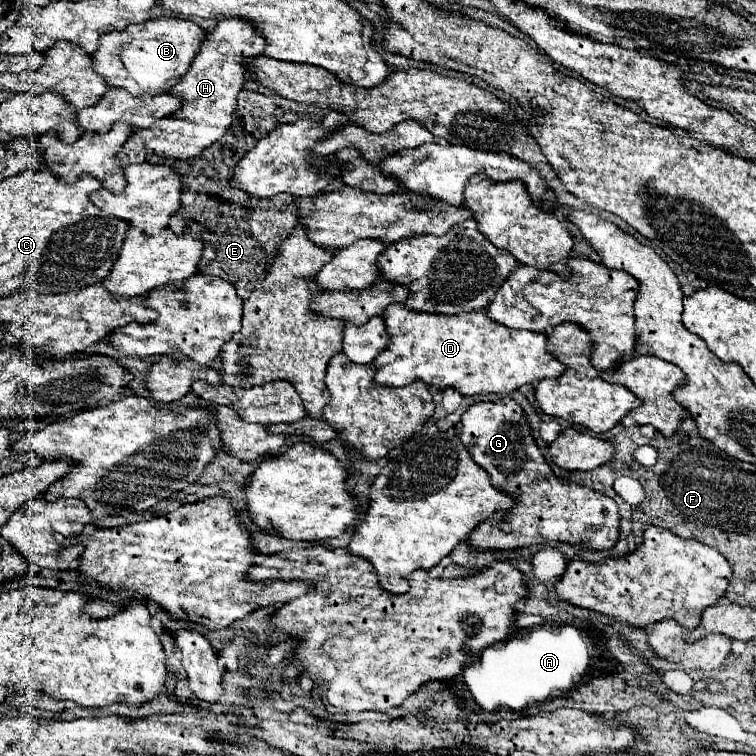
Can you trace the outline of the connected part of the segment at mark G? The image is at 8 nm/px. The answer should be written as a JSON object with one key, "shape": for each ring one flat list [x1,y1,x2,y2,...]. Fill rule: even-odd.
{"shape":[[512,398,472,404,460,420,462,440,470,446,474,462,488,470,494,486,514,496,516,504,506,512,508,522,498,522,498,514,482,522,472,534,470,544,478,550,512,550,540,542,568,542,584,548,612,548,620,538,618,504,606,494,588,486,564,482,556,476,542,456,524,410]]}

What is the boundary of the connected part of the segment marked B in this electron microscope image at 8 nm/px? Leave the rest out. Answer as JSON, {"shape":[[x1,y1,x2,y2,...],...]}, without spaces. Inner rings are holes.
{"shape":[[164,16,148,20,144,24,128,26,120,32,110,32,100,38,100,46,94,52,94,70,104,76,110,86,126,88,134,96,142,94,164,94,168,92,190,68,194,54,200,52,200,46,206,38,206,32,192,20]]}

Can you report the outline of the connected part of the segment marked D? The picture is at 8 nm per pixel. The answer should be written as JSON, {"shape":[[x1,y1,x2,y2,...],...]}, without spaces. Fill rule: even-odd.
{"shape":[[390,304,382,314,390,332,390,346,378,354,376,382,406,386,418,378,436,388,456,388,464,396,508,394,524,384,560,376,566,366,548,352,548,336,512,330,488,318,486,310,462,314,432,314]]}

